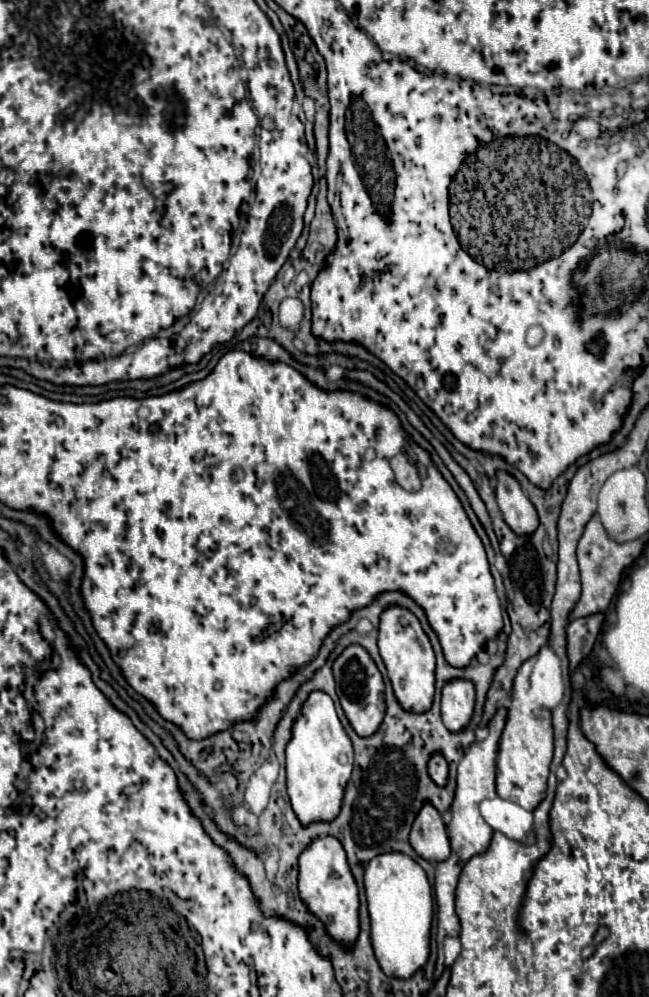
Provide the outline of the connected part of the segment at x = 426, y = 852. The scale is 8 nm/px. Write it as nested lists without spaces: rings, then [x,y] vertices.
[[[424,803],[422,811],[418,813],[410,833],[410,843],[414,851],[430,863],[448,859],[450,855],[448,831],[440,813],[430,803]]]

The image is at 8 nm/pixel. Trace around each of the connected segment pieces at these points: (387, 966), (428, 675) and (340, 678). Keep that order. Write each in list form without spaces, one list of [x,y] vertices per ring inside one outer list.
[[[402,853],[378,855],[366,865],[364,887],[372,925],[372,947],[380,969],[388,977],[410,979],[422,969],[430,955],[430,925],[434,915],[432,887],[424,869]]]
[[[402,607],[386,609],[380,617],[378,645],[380,645],[380,655],[384,659],[396,701],[402,705],[404,711],[426,713],[434,701],[436,659],[434,659],[432,645],[430,645],[426,633],[422,631],[418,619]]]
[[[358,645],[348,647],[332,665],[334,669],[334,679],[336,679],[336,695],[340,699],[340,705],[352,725],[352,729],[360,737],[370,737],[374,735],[384,719],[386,713],[386,703],[384,703],[384,681],[374,665],[372,657]]]

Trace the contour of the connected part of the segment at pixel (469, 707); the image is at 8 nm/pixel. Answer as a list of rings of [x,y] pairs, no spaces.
[[[456,679],[446,683],[446,687],[442,689],[442,719],[444,725],[458,733],[462,731],[474,713],[474,685],[466,679]]]

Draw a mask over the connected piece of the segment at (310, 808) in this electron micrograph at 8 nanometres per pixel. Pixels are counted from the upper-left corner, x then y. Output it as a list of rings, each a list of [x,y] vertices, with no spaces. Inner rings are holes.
[[[314,691],[302,707],[302,713],[292,729],[292,739],[286,747],[288,797],[302,827],[320,821],[334,821],[338,817],[352,773],[352,763],[352,743],[344,733],[332,699],[322,691]]]

